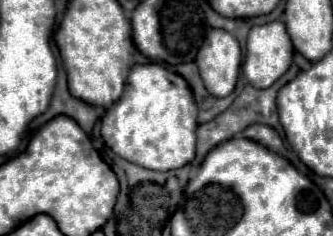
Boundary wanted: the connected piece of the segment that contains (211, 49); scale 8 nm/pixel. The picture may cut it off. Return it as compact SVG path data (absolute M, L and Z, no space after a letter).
M211 29L195 63L207 91L215 97L227 97L235 89L241 67L241 49L237 39L223 29Z

